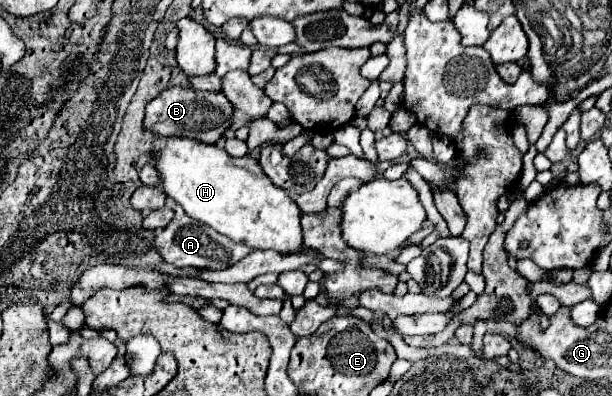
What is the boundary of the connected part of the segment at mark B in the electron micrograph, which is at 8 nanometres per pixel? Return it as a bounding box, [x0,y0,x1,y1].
[145,88,233,144]

